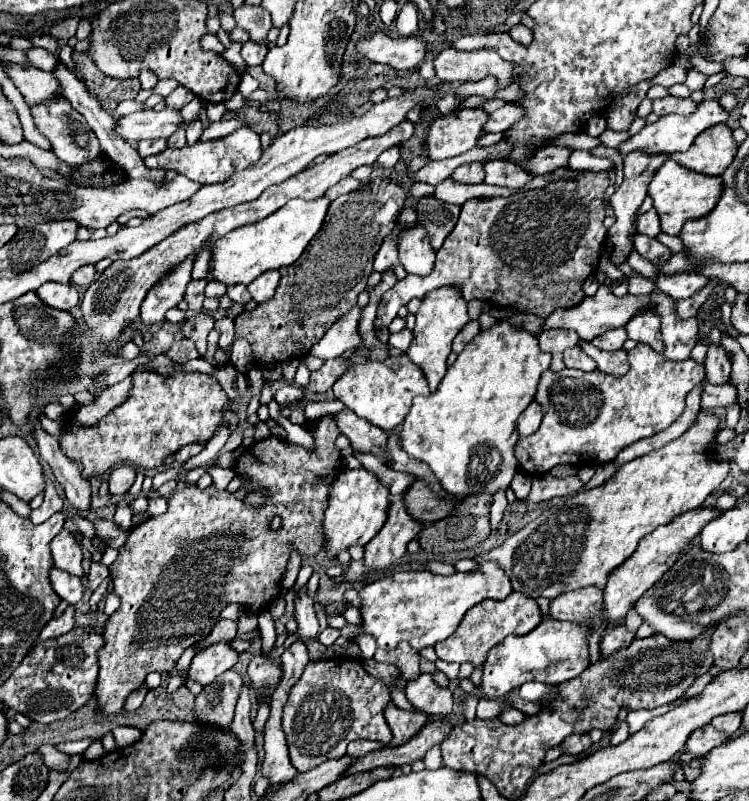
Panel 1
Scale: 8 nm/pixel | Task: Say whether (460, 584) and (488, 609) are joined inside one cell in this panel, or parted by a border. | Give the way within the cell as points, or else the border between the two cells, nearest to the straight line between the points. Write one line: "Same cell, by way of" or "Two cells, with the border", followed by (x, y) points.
Two cells, with the border (461, 622), (463, 616), (466, 616), (471, 608), (480, 604), (483, 600), (505, 600), (511, 593)

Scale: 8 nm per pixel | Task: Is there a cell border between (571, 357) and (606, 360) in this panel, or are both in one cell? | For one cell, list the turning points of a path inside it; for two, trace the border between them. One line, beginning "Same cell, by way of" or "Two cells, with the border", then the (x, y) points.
Two cells, with the border (579, 345), (583, 349), (583, 352), (585, 352), (587, 356), (590, 356), (598, 364), (598, 369)

